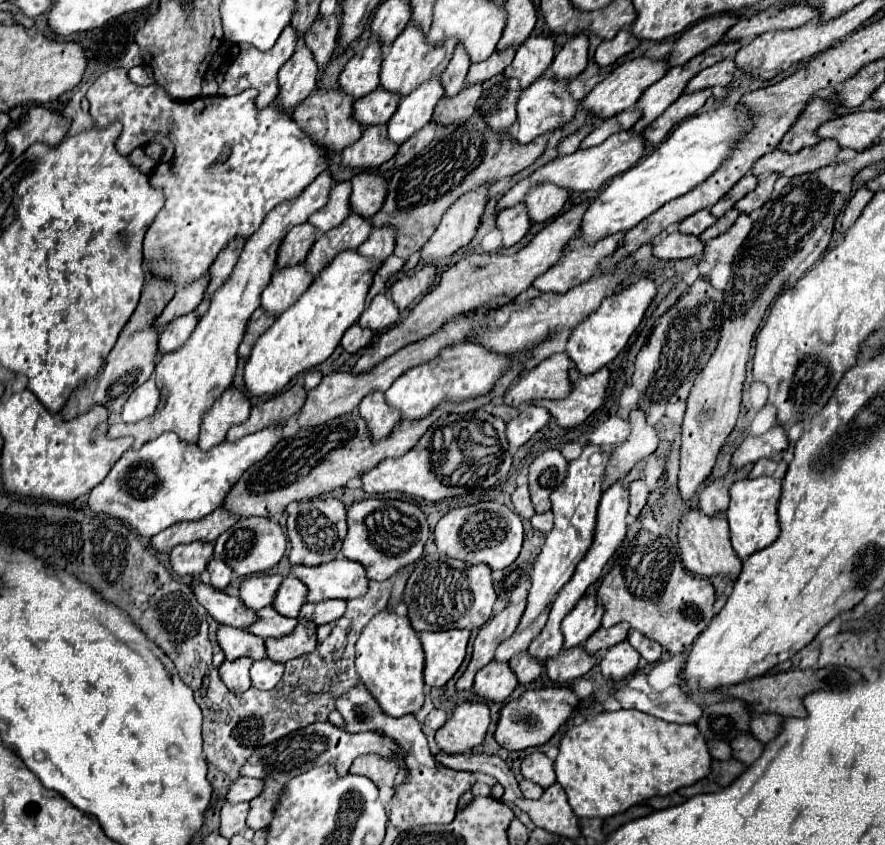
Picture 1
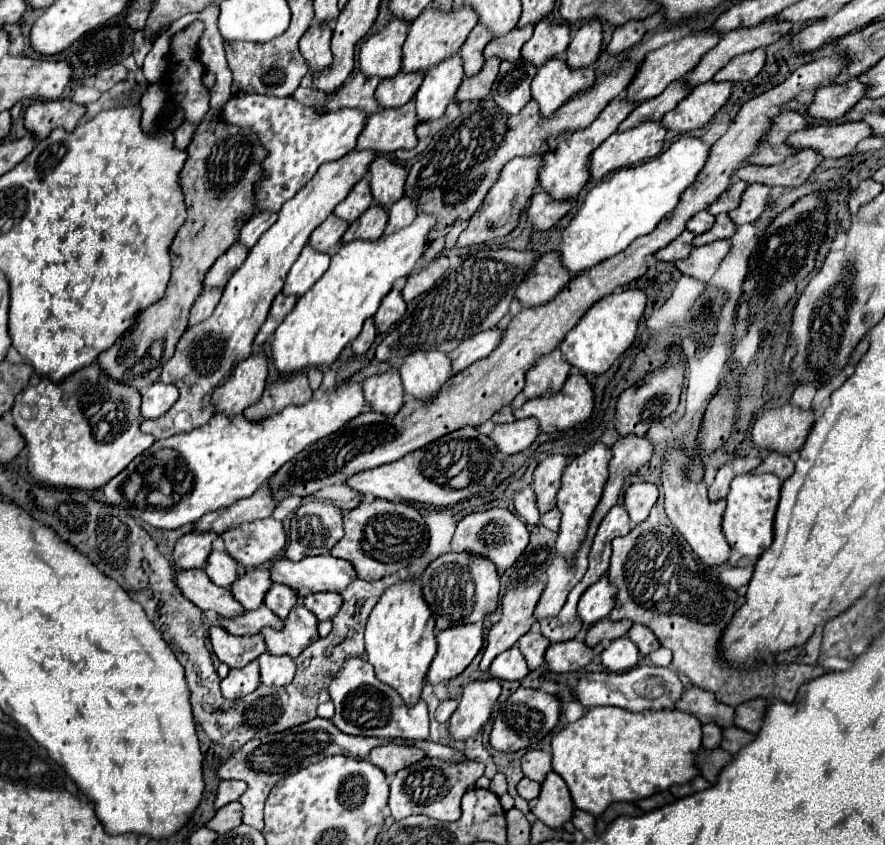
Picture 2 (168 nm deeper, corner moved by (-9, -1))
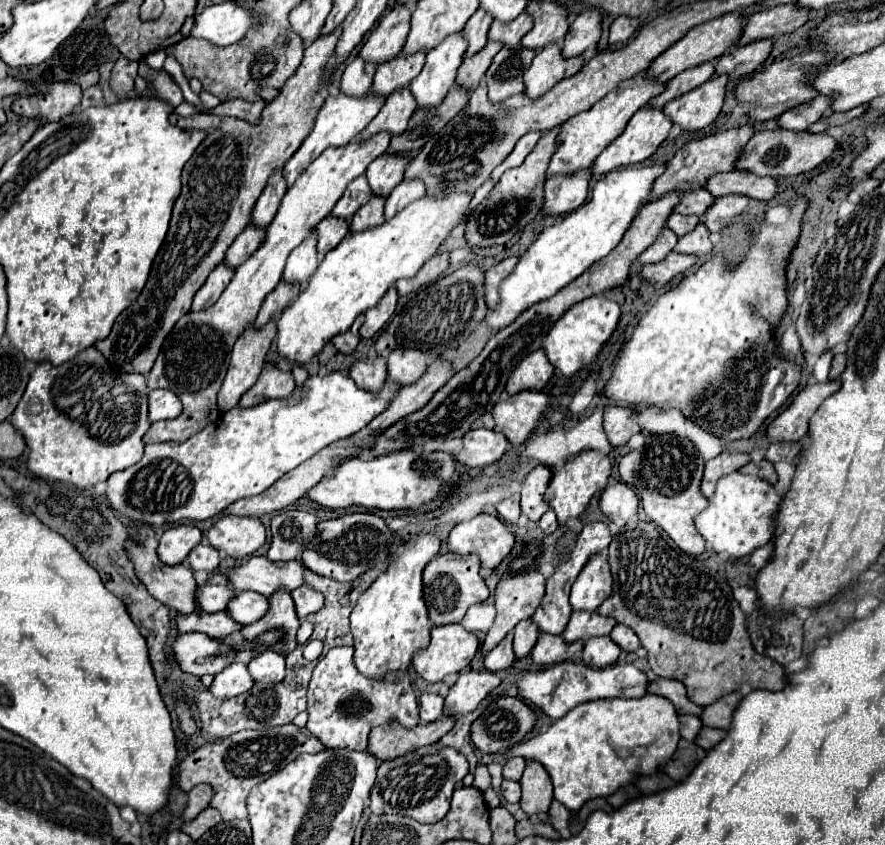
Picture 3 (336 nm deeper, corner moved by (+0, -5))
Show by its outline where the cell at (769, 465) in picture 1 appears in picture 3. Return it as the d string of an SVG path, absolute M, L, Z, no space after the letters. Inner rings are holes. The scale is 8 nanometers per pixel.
M764 459L764 461L760 461L760 463L750 463L750 465L742 467L740 471L742 471L742 473L758 475L758 477L766 479L766 481L772 483L772 485L778 481L778 475L776 475L776 471L774 471L774 465L772 465L768 459Z

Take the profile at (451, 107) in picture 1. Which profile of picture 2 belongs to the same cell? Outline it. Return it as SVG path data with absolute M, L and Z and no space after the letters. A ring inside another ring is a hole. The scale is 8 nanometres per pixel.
M487 59L483 69L477 75L465 77L463 83L459 85L459 91L455 95L455 99L459 103L463 101L475 101L475 99L485 99L491 91L491 85L497 77L497 69L499 69L499 59Z

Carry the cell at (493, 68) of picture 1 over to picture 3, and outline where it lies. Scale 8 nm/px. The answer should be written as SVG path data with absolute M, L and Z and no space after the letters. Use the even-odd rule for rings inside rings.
M520 13L512 23L492 23L488 31L488 41L498 41L506 47L516 47L530 27L532 17L528 13Z

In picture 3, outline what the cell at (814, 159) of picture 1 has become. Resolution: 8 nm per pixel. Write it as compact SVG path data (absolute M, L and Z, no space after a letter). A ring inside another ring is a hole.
M730 171L730 173L720 173L708 179L706 189L712 195L724 197L730 193L770 201L778 193L778 181L774 177L758 177L752 171Z

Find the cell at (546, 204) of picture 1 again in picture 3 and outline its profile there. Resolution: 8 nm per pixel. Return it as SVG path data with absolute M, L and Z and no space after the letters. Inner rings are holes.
M640 73L640 75L620 83L618 89L620 91L608 93L604 99L600 99L588 111L578 113L576 117L572 117L572 119L568 119L566 123L560 125L560 133L556 137L556 151L550 159L546 179L554 177L554 175L574 175L578 171L586 171L588 167L592 167L594 159L602 153L602 149L608 147L608 143L612 143L612 139L616 139L624 131L630 117L642 105L646 105L652 97L656 97L664 89L664 85L656 83L652 79L646 79L646 75Z

